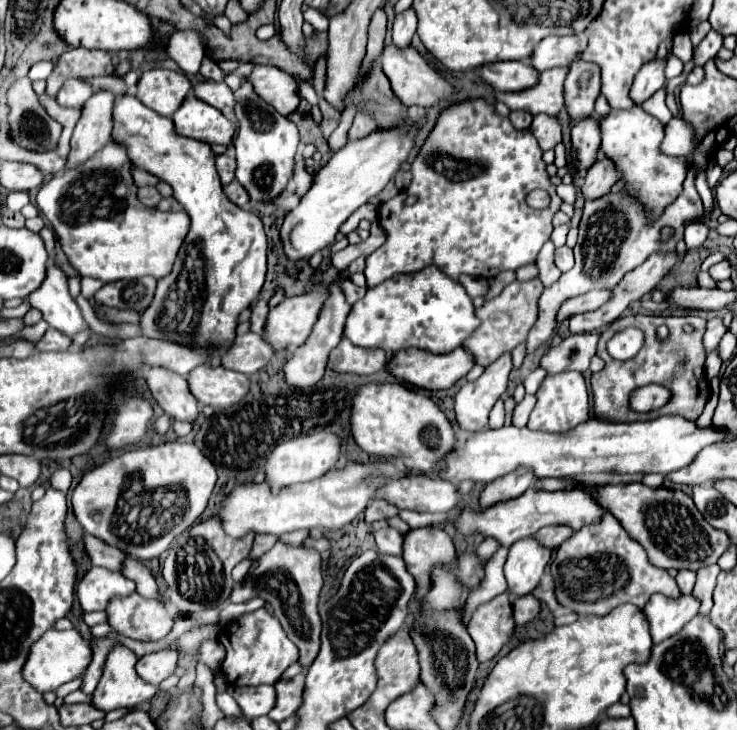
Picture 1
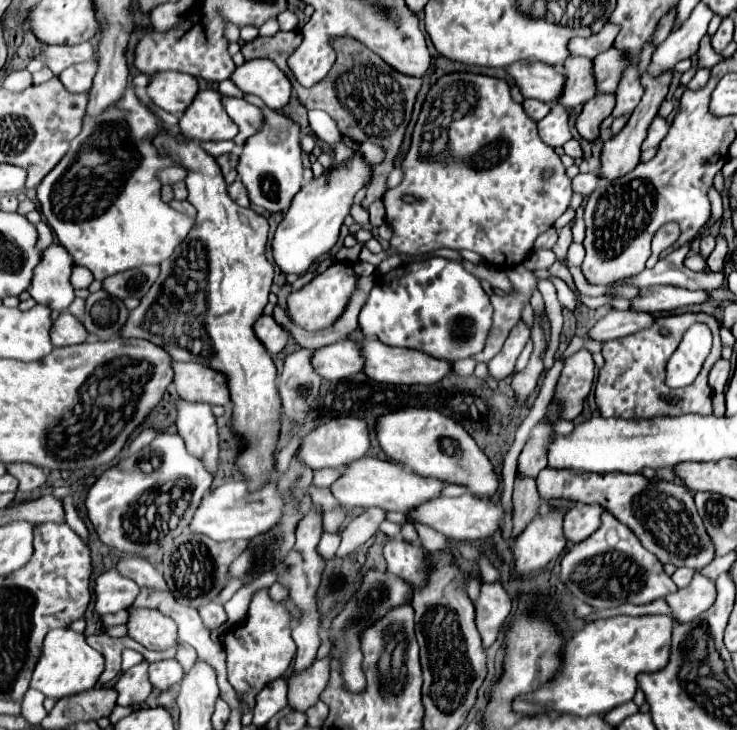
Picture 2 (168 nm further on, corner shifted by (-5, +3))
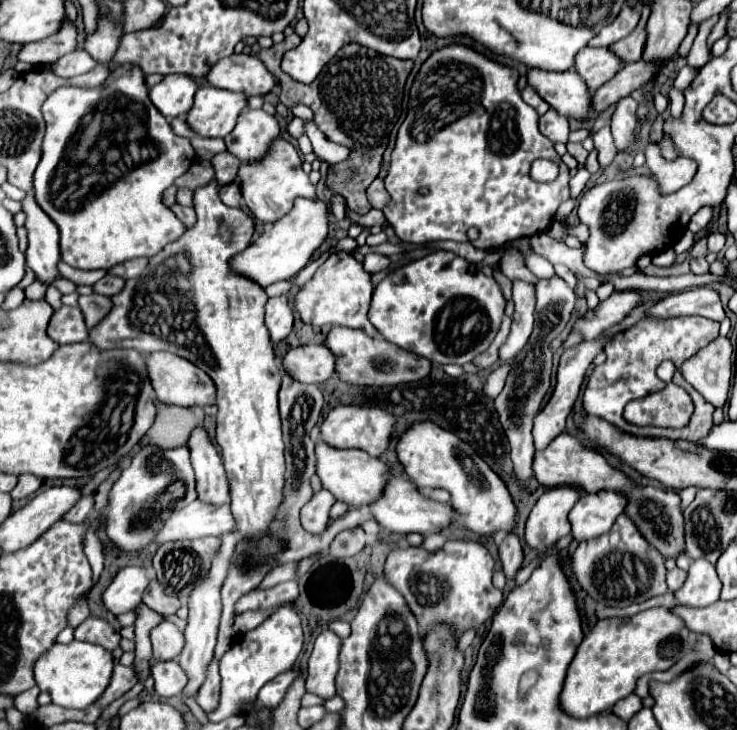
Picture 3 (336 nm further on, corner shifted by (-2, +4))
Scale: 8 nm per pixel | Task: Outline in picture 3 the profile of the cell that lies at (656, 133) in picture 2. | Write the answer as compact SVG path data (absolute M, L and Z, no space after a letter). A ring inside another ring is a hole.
M649 144L645 152L646 165L655 178L659 180L659 190L663 194L673 194L675 190L689 184L697 172L697 164L691 158L677 158L673 162L667 162L661 156L659 144Z

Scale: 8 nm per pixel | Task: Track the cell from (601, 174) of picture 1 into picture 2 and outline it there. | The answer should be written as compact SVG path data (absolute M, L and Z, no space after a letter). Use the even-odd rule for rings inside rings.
M642 75L644 97L638 103L638 107L634 109L634 113L632 113L630 121L626 123L626 127L618 135L614 135L610 141L604 143L604 149L602 149L602 155L600 155L600 171L598 171L598 177L600 179L608 179L608 181L610 179L618 179L620 175L626 175L628 171L632 171L640 163L640 145L642 145L642 139L646 137L646 127L656 117L658 107L660 107L662 99L668 93L670 77L672 75L666 75L666 79L646 79L646 75Z

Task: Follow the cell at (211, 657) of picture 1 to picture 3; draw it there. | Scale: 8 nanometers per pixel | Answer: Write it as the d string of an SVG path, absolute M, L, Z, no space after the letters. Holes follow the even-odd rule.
M89 616L79 628L75 628L75 640L99 644L105 650L119 648L119 634L113 630L109 622L95 616Z

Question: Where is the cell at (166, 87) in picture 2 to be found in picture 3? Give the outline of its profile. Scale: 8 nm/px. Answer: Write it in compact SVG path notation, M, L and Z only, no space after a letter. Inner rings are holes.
M169 74L163 78L163 82L149 90L149 98L167 120L173 120L191 110L195 90L197 84L191 76Z

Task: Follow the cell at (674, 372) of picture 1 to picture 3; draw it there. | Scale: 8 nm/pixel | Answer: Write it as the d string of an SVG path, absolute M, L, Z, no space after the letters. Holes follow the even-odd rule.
M675 316L675 318L665 318L665 320L651 320L651 318L639 320L629 330L617 334L615 340L607 346L607 350L605 350L607 360L601 366L595 366L593 374L589 376L587 388L583 392L583 408L587 410L587 414L595 414L599 418L605 418L613 426L617 426L617 428L621 428L621 430L625 430L629 434L635 434L635 436L649 436L649 438L663 438L665 436L665 438L671 438L671 440L683 438L683 440L691 440L695 444L701 442L709 434L709 430L713 428L711 416L713 416L715 408L691 384L687 384L683 380L683 376L679 372L679 366L689 356L693 356L699 348L707 346L711 340L715 340L719 336L719 334L715 334L715 326L719 326L719 322L703 318L703 316ZM663 360L671 360L675 364L675 368L677 368L675 376L673 376L673 384L685 388L689 392L689 396L693 398L695 412L693 412L691 422L681 430L655 428L655 426L641 428L641 426L629 424L623 418L623 410L625 410L627 402L645 398L645 396L649 396L649 394L653 394L657 390L663 390L667 386L655 374L657 366Z

